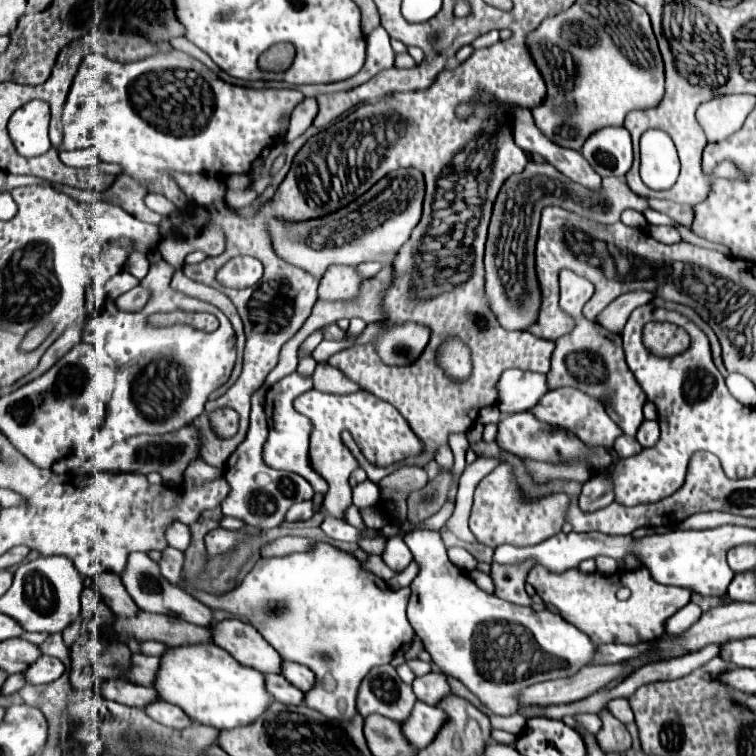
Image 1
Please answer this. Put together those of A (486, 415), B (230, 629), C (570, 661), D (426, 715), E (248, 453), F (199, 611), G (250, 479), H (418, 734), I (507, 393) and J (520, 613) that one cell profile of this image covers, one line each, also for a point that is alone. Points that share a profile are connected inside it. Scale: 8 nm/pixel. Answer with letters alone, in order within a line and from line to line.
A
B
C J
D H
E G
F
I

